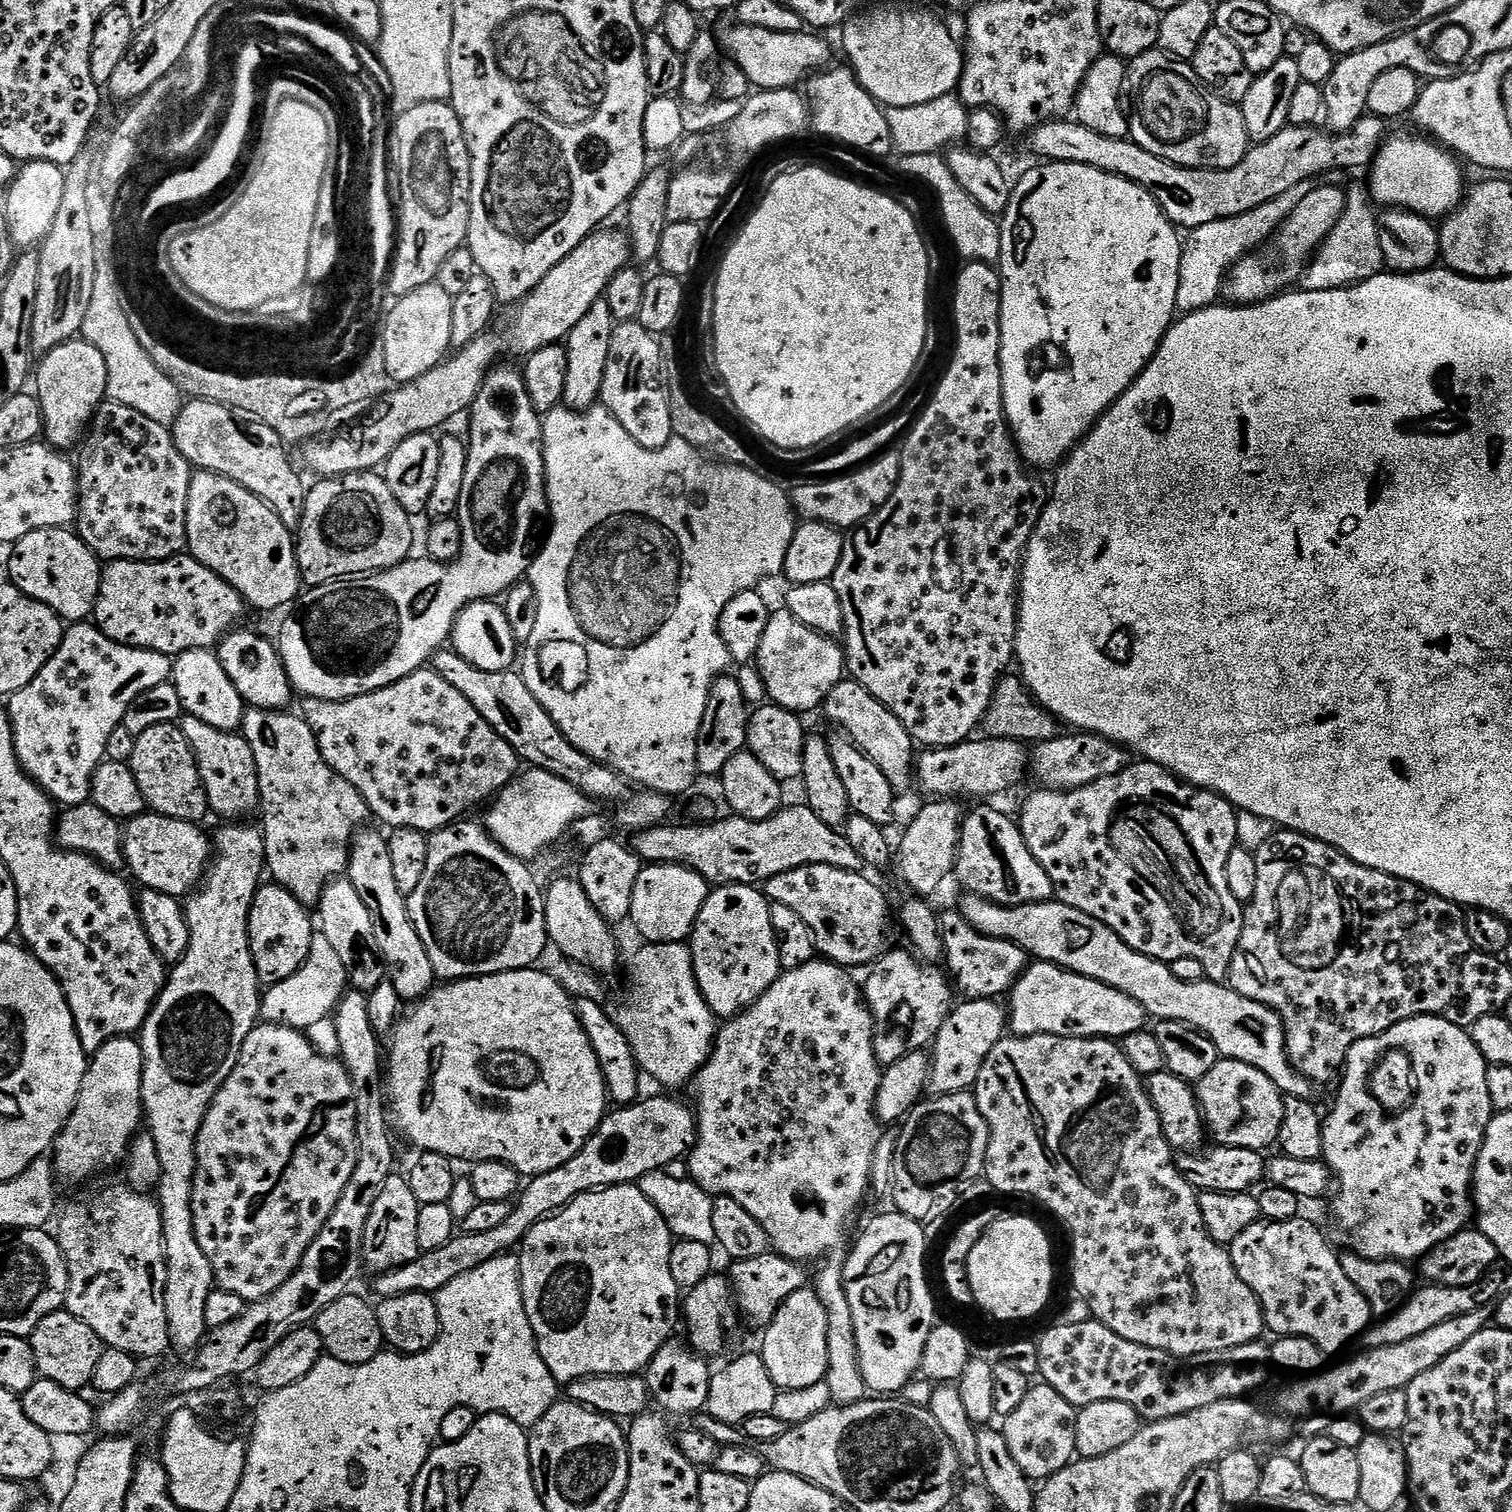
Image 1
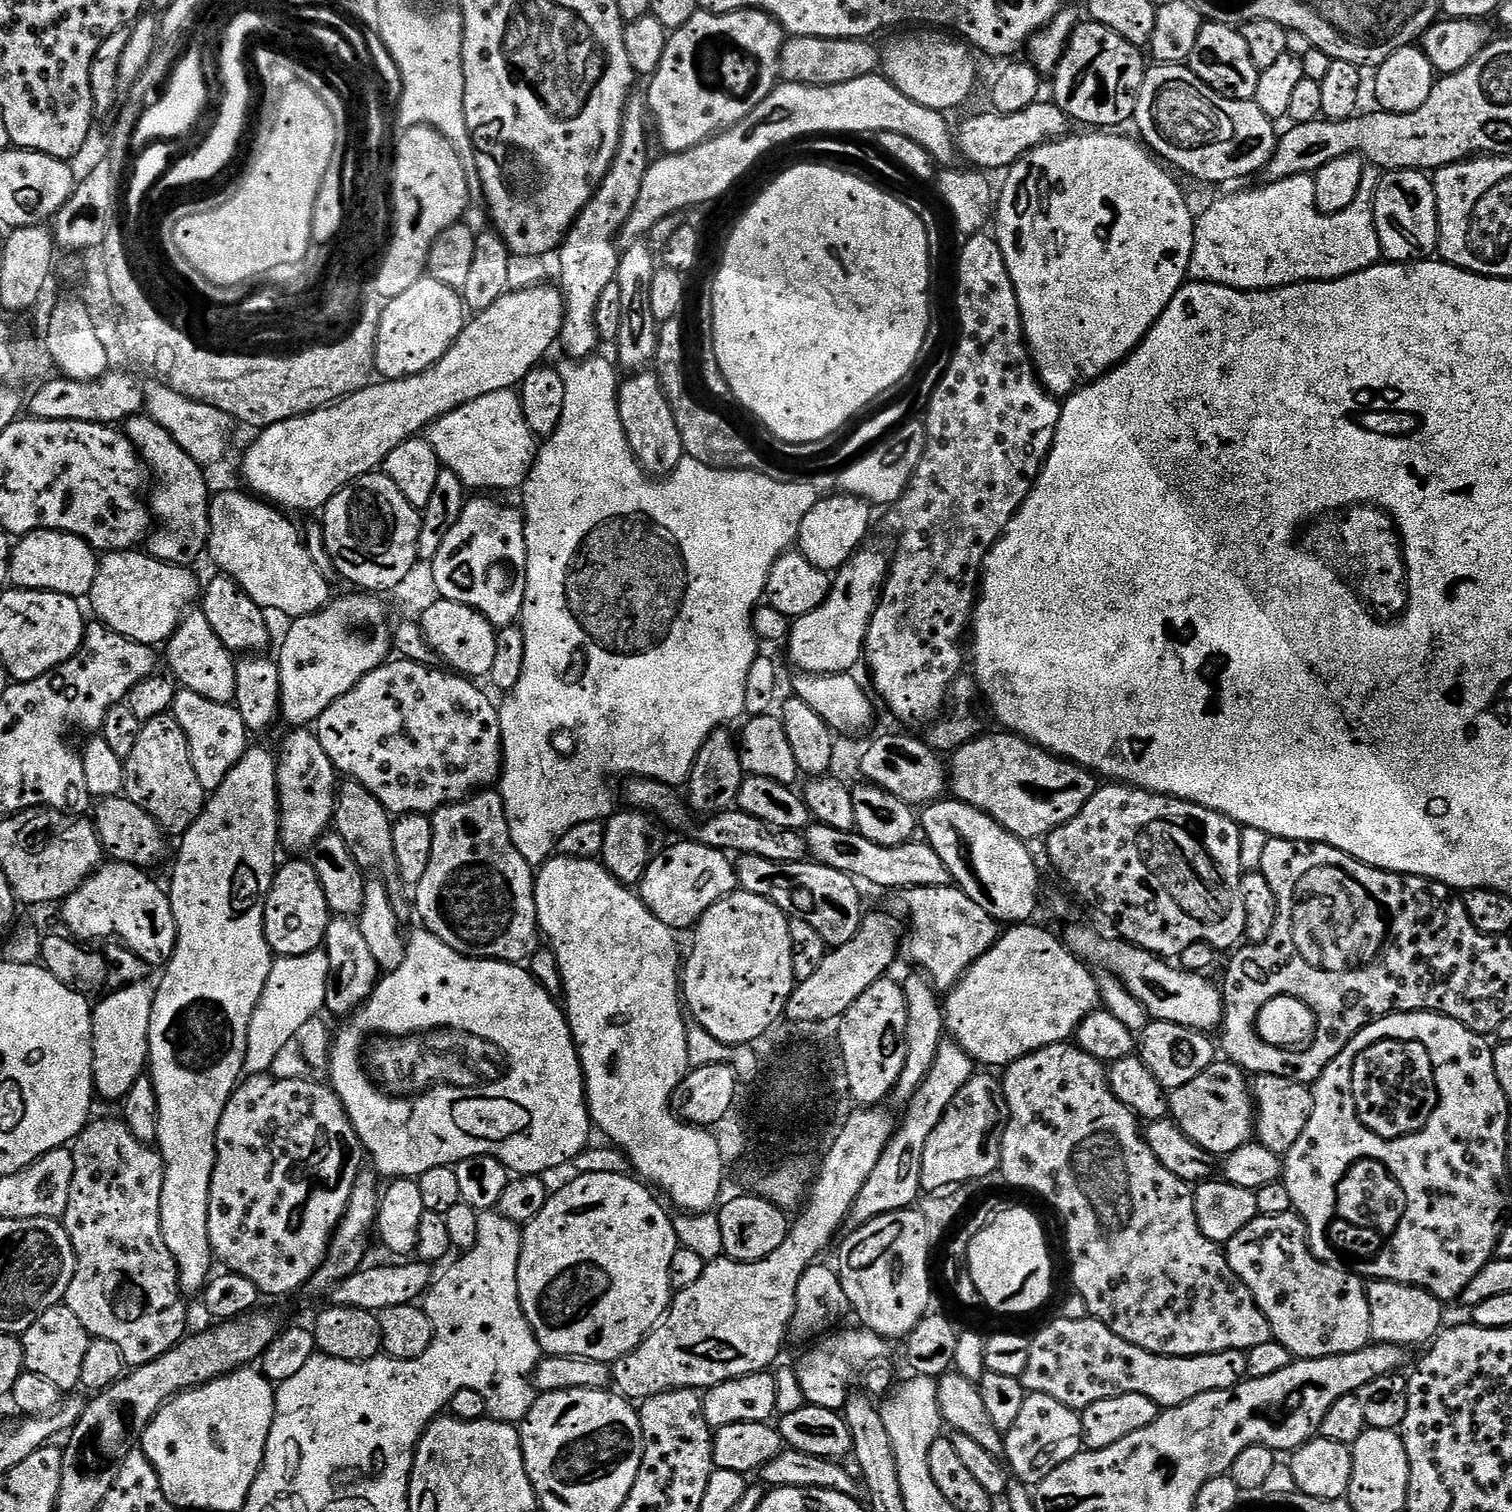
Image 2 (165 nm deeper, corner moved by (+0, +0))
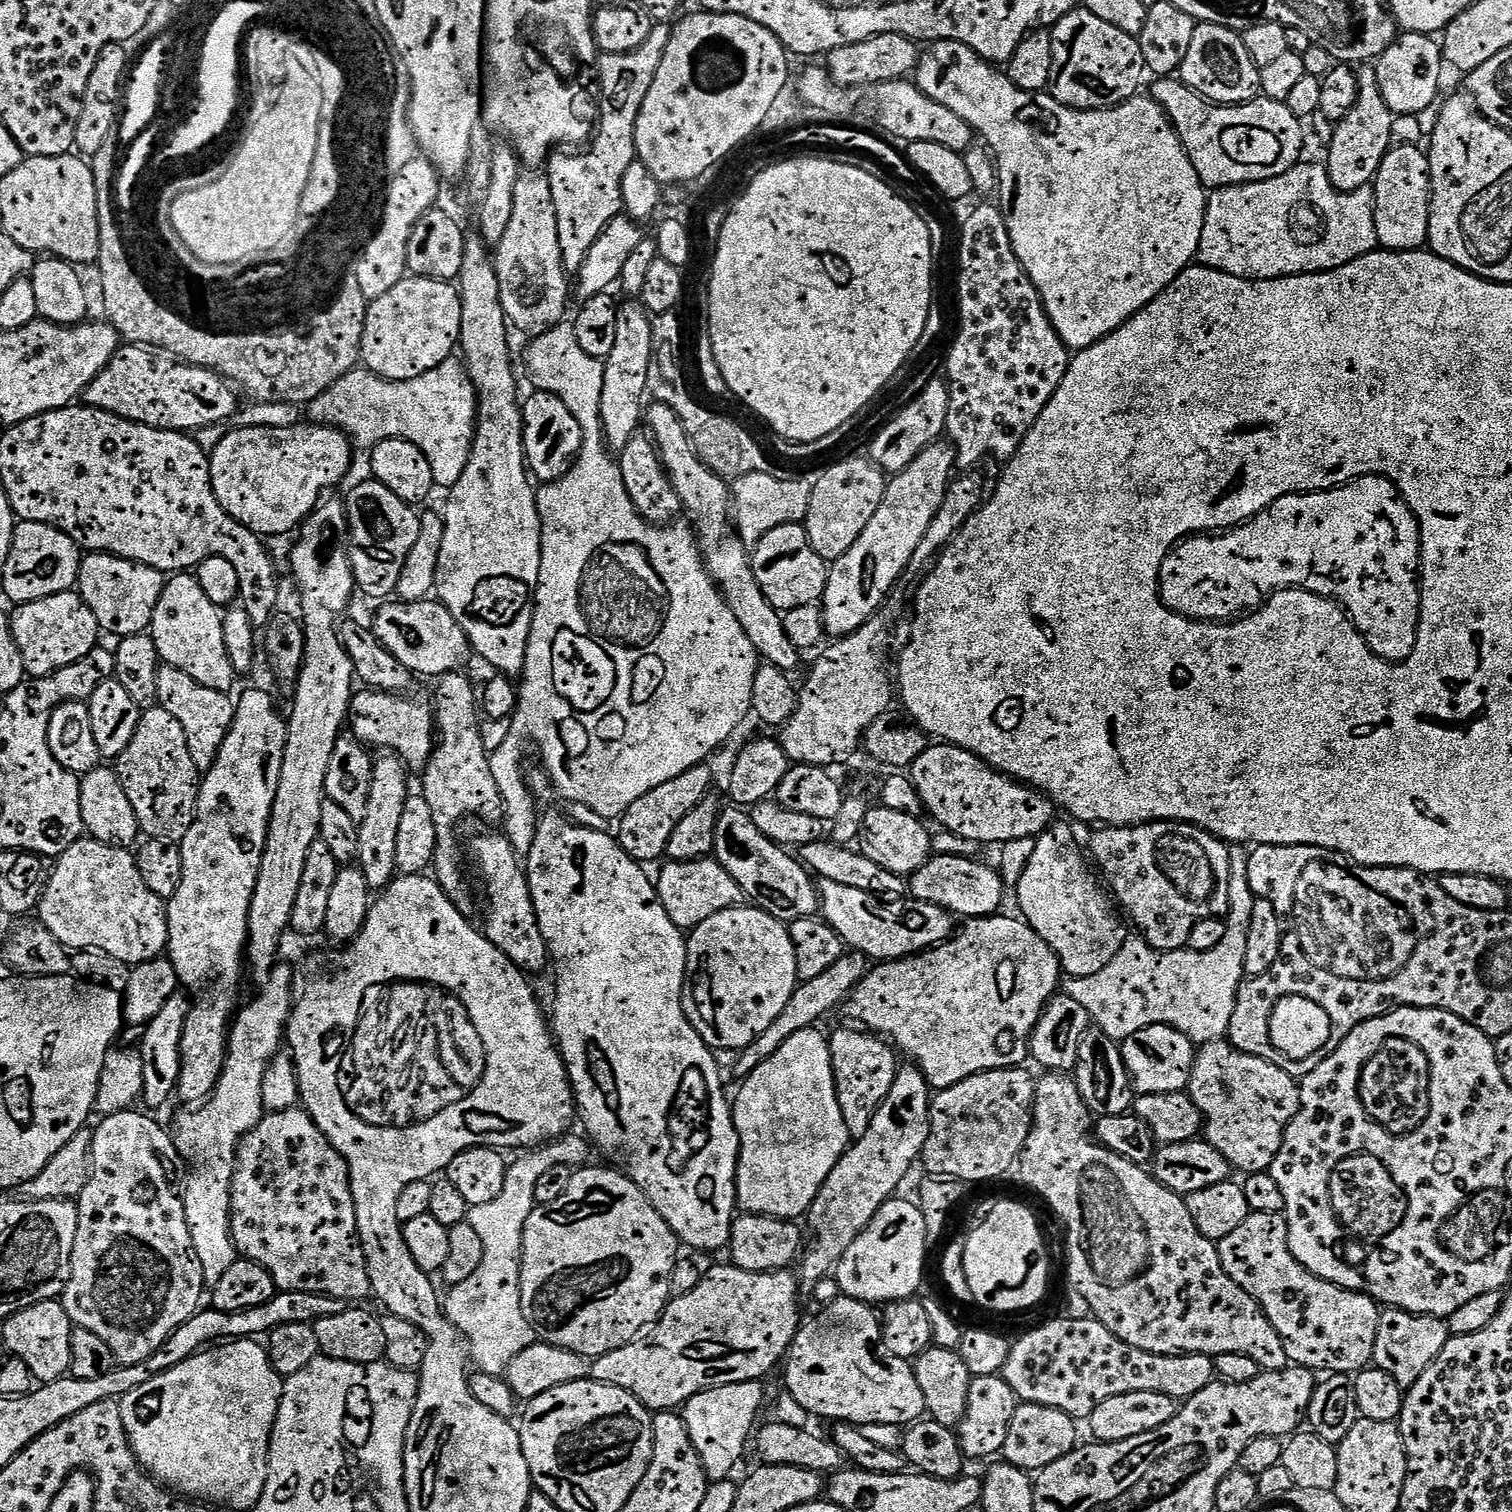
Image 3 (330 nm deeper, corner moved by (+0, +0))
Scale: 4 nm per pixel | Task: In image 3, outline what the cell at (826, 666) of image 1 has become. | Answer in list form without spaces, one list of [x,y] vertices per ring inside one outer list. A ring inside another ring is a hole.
[[[937,442],[922,450],[922,454],[918,454],[918,458],[910,462],[910,466],[906,466],[888,480],[888,489],[884,492],[874,518],[870,518],[870,526],[866,526],[866,530],[858,534],[858,542],[854,542],[849,551],[829,567],[822,601],[822,622],[827,635],[829,632],[832,638],[849,636],[885,607],[884,599],[887,598],[888,591],[899,582],[900,575],[908,572],[910,558],[914,558],[914,550],[918,550],[922,538],[926,538],[926,530],[930,530],[930,522],[934,522],[934,514],[938,514],[946,498],[957,468],[955,448],[951,443]]]

